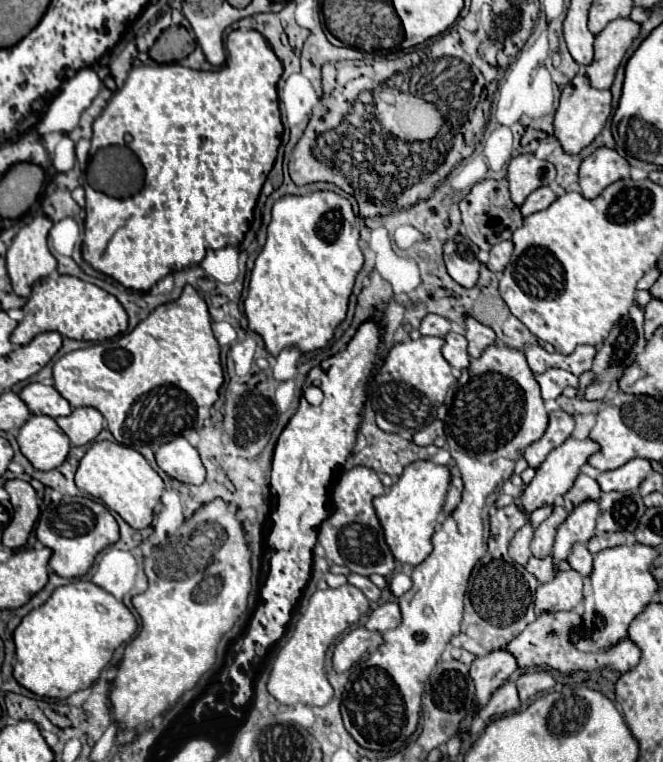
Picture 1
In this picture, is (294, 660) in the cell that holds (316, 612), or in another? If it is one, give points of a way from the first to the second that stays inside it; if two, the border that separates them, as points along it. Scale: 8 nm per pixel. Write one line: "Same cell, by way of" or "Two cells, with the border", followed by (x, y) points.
Same cell, by way of (292, 656)

